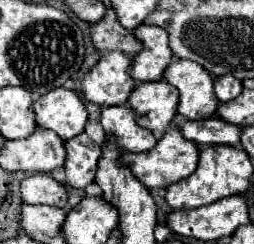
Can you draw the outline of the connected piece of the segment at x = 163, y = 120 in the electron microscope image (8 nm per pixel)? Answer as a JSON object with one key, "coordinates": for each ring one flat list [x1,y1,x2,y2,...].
{"coordinates":[[167,81,155,83,139,83,129,95,129,105,139,115,139,125,151,131,165,131,171,119,177,115,175,105,179,101,179,93,175,93,173,85]]}

